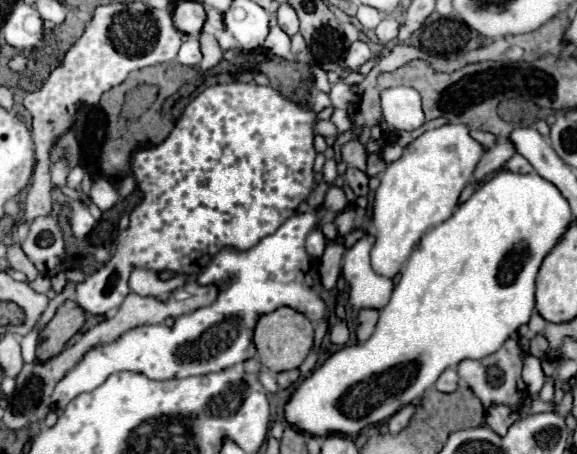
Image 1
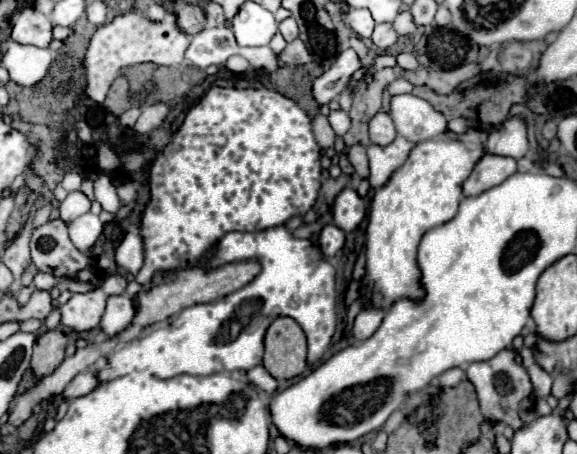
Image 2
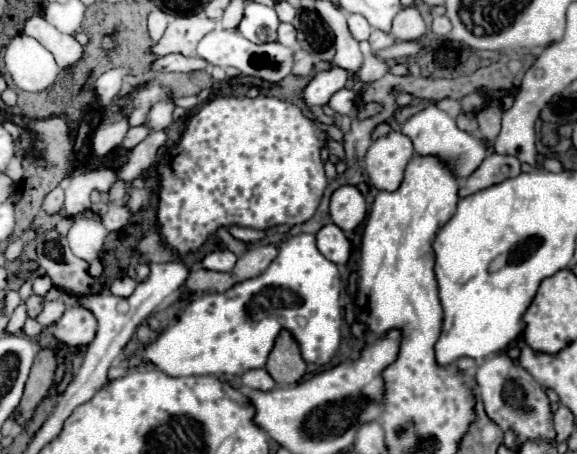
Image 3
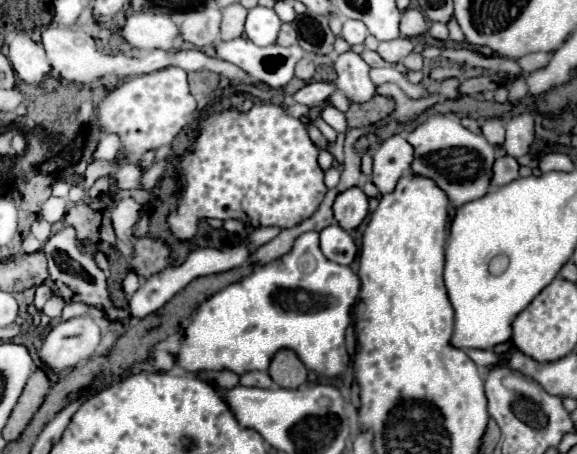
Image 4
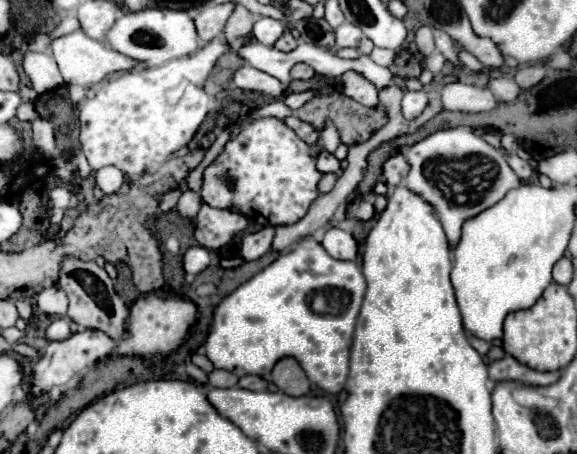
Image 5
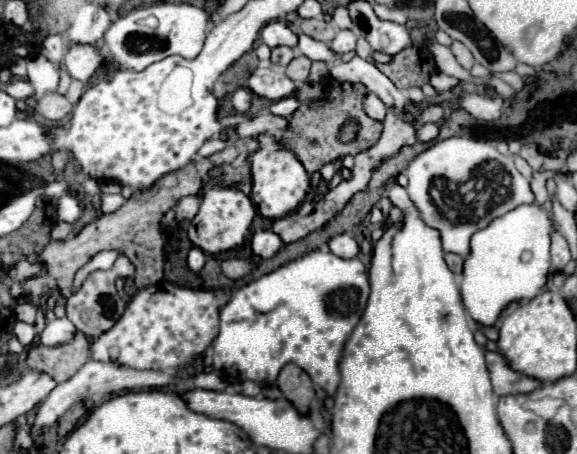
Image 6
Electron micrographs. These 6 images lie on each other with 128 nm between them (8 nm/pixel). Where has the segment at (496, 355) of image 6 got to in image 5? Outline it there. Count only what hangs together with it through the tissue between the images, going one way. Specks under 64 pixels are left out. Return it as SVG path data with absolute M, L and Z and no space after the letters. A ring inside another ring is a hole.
M504 356L500 360L494 360L488 364L488 374L494 382L502 380L512 380L524 386L548 386L560 378L560 372L538 372L532 370L512 356Z

